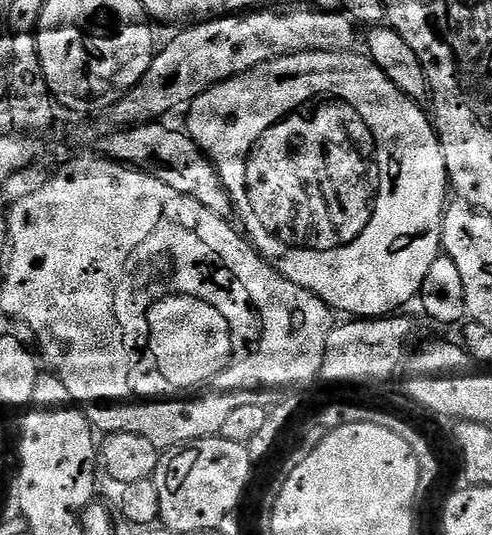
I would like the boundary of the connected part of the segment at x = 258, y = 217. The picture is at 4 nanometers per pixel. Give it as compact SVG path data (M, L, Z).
M354 51L293 53L258 65L238 77L213 85L208 91L204 91L204 95L191 101L188 106L190 114L186 117L184 129L217 169L230 196L230 202L234 204L237 220L242 220L241 228L250 244L257 249L258 256L277 273L284 275L284 279L296 283L296 287L312 291L312 295L329 305L331 310L339 314L350 313L346 315L354 319L373 319L397 314L401 305L408 304L413 297L415 300L421 294L422 284L432 263L436 263L442 253L442 215L448 208L448 182L444 151L440 147L433 120L428 116L427 110L425 113L419 102L403 95L369 56L357 57L356 54Z

